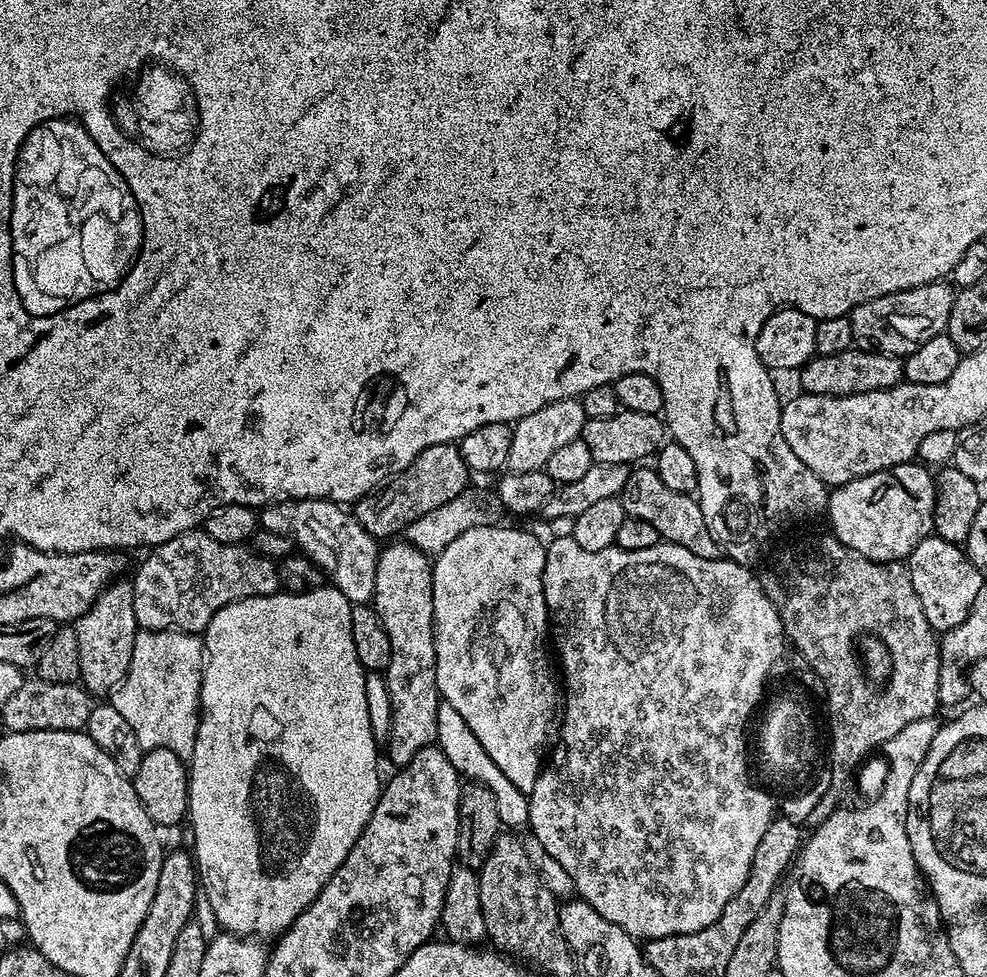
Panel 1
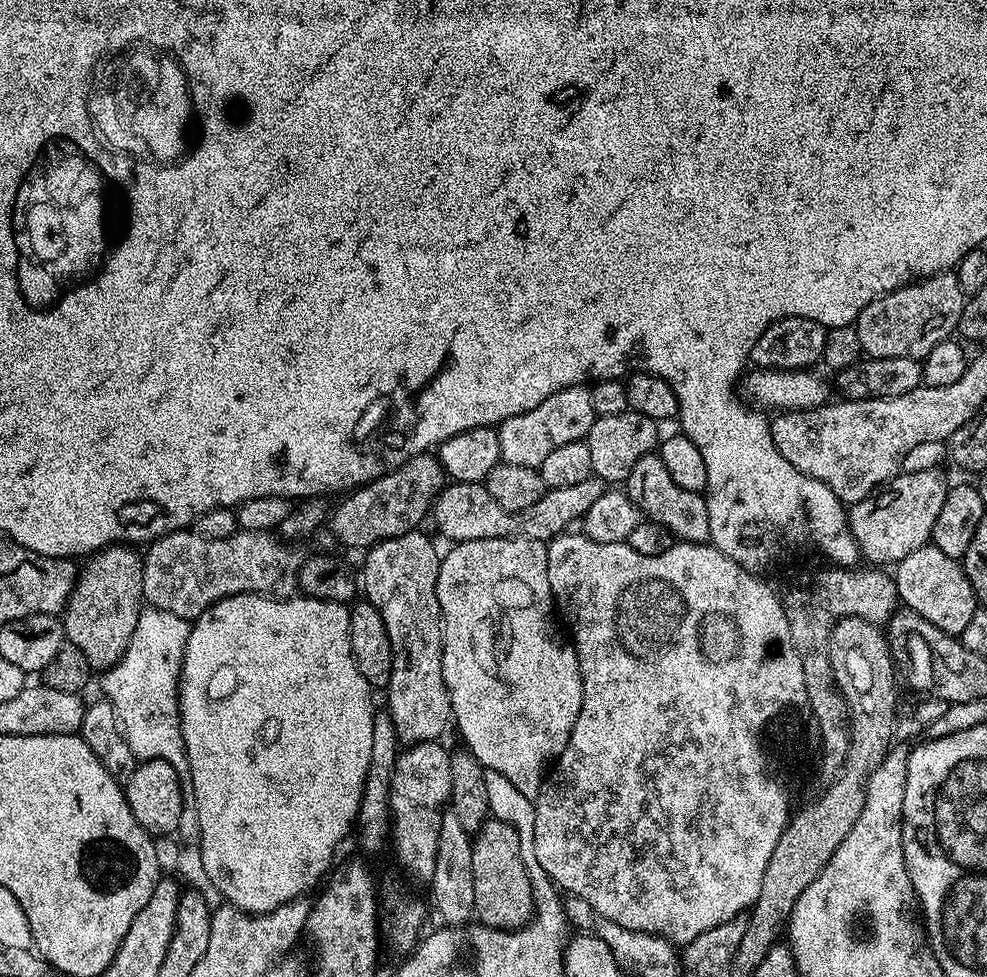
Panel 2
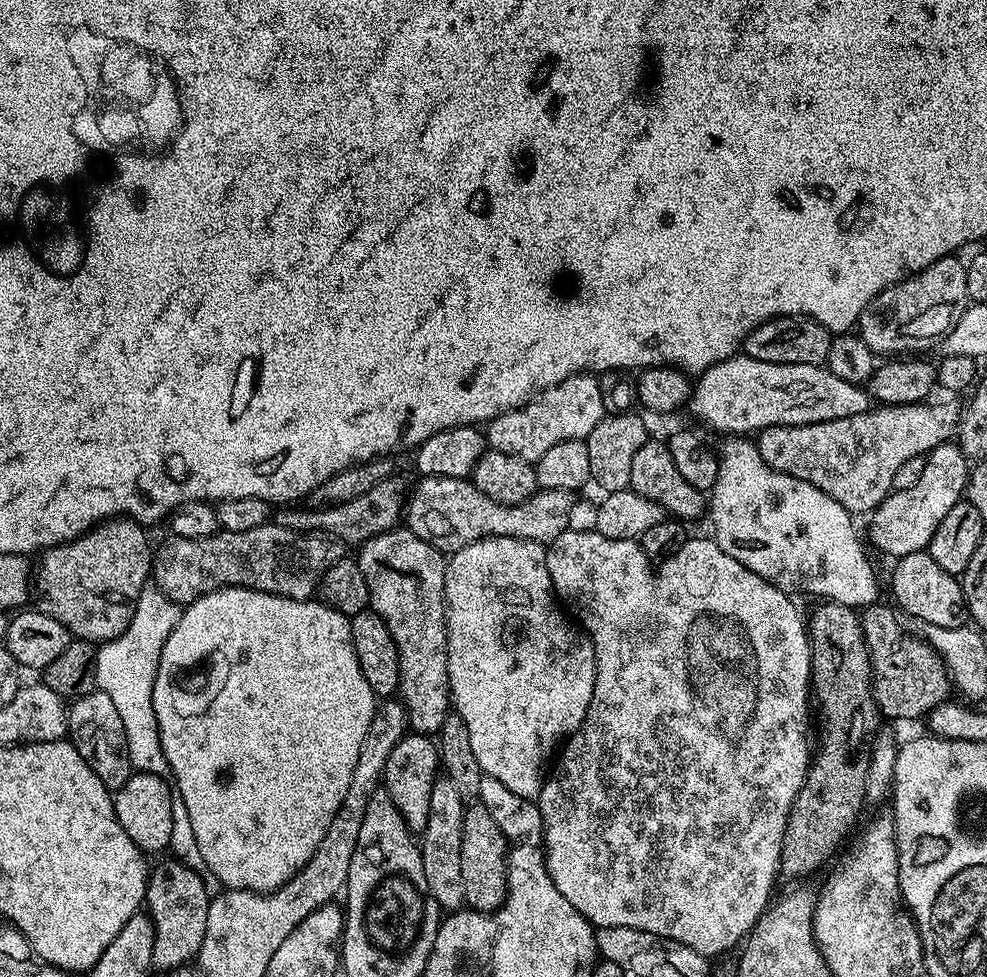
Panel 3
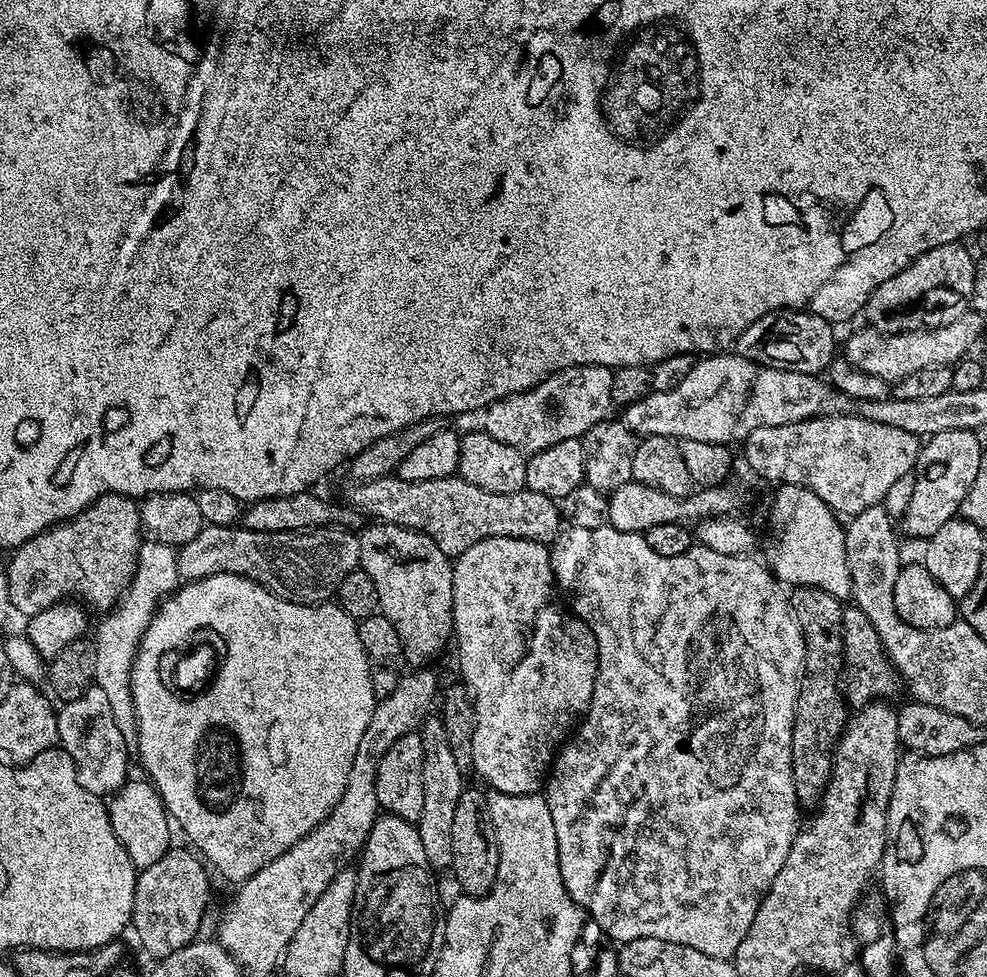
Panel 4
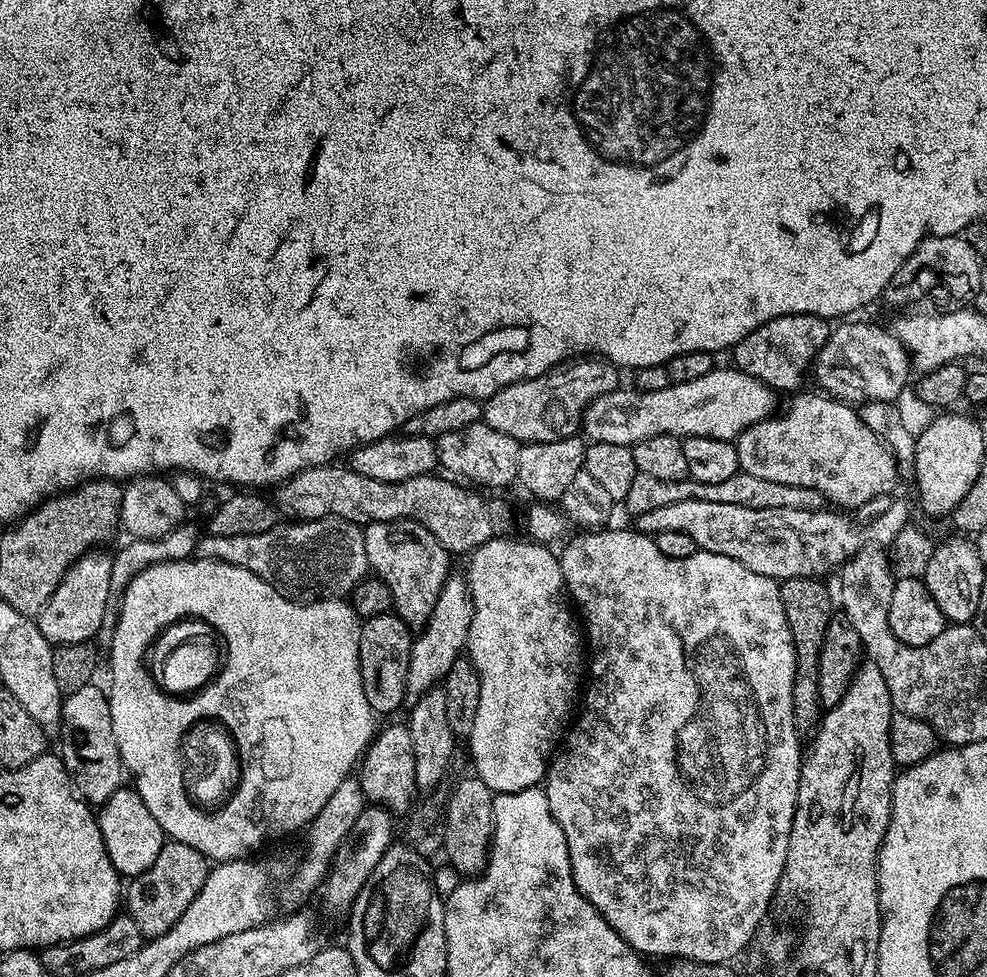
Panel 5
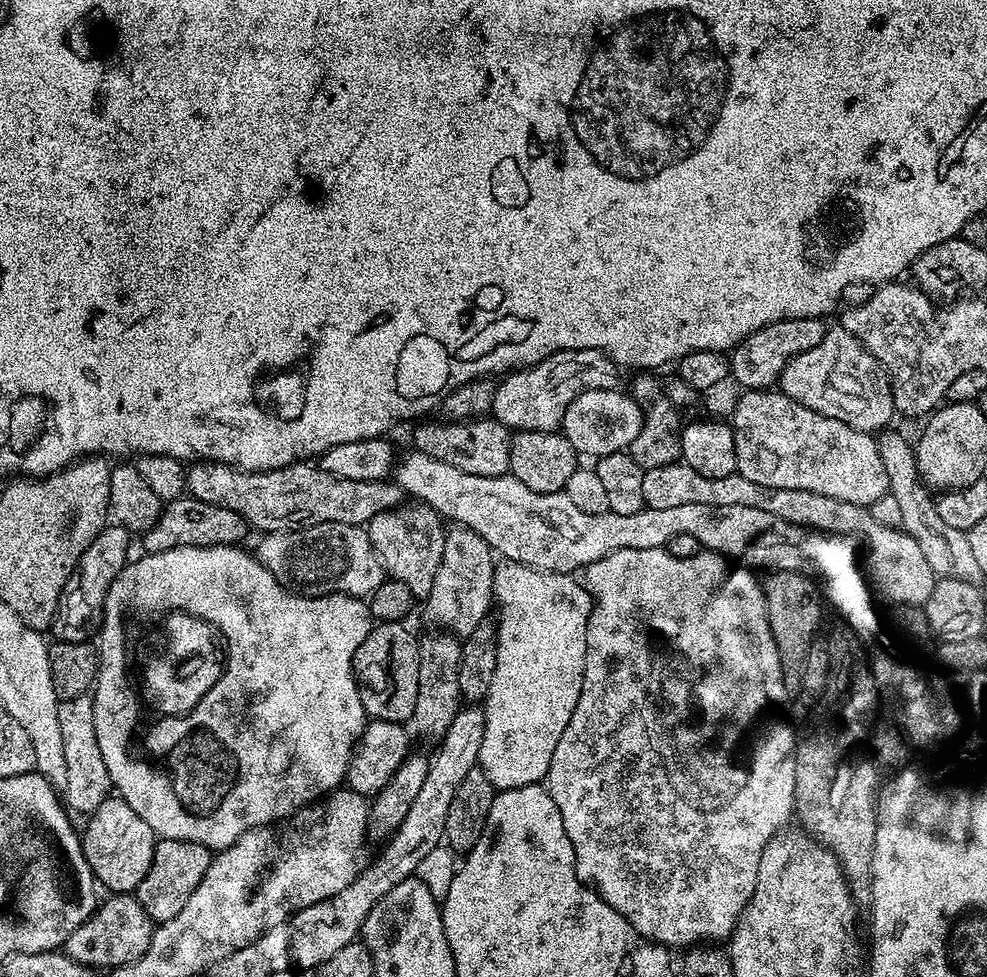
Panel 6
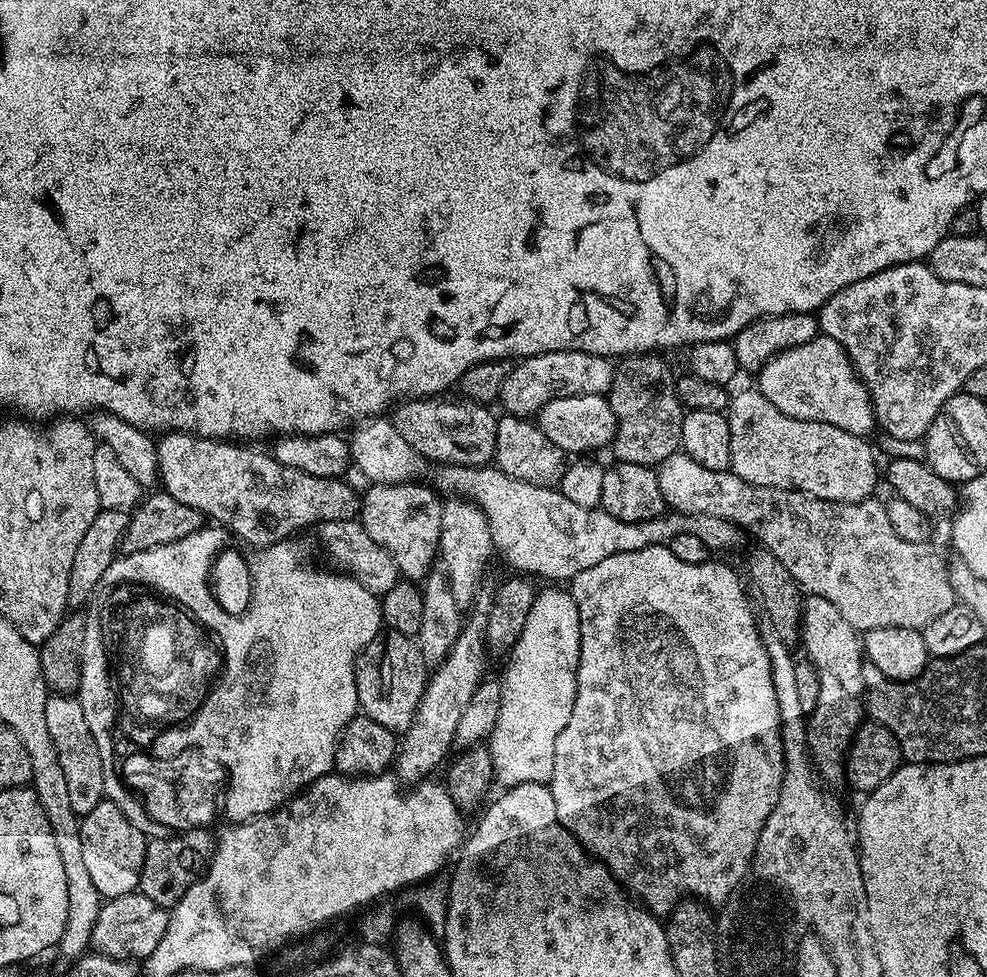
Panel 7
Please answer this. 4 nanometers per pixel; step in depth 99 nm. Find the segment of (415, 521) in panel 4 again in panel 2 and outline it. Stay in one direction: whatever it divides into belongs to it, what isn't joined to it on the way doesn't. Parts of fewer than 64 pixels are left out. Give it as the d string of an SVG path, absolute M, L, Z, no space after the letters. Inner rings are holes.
M592 475L586 482L577 482L574 486L550 488L545 491L534 506L526 506L521 512L507 512L490 498L483 483L461 484L452 482L445 486L431 506L430 520L436 523L436 528L448 539L448 542L461 540L489 540L502 538L507 540L517 536L525 536L528 540L543 540L545 542L556 539L566 533L567 527L574 518L584 518L586 510L602 498L606 491L604 481Z

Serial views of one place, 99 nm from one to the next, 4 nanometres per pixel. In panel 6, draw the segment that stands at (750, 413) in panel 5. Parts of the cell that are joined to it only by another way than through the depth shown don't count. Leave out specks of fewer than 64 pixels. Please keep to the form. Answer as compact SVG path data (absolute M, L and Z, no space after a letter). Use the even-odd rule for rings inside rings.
M616 388L590 390L578 394L578 398L570 402L564 415L562 434L581 457L599 458L606 454L623 452L631 449L634 438L638 438L644 414L627 391L620 391Z

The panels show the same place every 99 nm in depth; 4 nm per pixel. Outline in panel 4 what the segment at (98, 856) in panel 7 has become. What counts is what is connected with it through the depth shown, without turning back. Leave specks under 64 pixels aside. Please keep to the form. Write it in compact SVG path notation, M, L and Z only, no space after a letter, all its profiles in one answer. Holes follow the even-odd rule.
M129 778L120 789L112 793L107 805L110 826L114 826L114 834L118 842L122 842L126 854L130 854L132 865L138 870L146 866L154 866L154 862L158 862L158 858L162 858L162 854L168 852L173 843L172 832L174 833L170 817L155 783L144 778L141 780Z

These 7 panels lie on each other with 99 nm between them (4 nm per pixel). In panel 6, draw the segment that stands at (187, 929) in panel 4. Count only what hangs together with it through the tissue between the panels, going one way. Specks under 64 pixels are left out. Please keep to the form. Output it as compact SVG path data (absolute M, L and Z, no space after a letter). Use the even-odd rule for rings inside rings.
M157 839L150 870L146 870L146 878L138 882L134 893L136 900L142 902L142 910L146 910L153 925L170 922L170 918L175 918L182 911L190 894L198 890L198 882L202 882L206 870L210 870L213 855L212 849L198 842Z

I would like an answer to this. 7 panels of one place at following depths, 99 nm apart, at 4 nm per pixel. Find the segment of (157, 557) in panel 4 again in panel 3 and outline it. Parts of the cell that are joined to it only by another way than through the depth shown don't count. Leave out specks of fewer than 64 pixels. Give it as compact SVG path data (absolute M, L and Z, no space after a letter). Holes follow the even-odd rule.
M145 587L136 603L134 618L130 618L130 626L126 626L126 630L118 638L107 640L96 649L96 687L114 701L118 715L122 717L122 730L126 730L128 757L136 772L149 772L163 777L167 777L170 772L166 758L162 754L162 742L154 714L154 680L162 658L162 646L166 646L166 638L170 638L174 626L180 621L181 611L181 605L175 604L159 588Z

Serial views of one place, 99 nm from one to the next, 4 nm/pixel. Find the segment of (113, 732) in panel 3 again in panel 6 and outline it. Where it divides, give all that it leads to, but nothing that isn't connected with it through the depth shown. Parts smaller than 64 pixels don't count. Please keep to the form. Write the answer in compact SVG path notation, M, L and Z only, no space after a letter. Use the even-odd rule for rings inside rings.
M91 695L61 700L56 709L58 722L62 726L62 743L66 745L66 786L62 789L62 800L73 813L90 814L98 810L98 806L102 806L102 802L113 791L112 779L108 773L110 760L105 750L99 746L98 734L94 728Z

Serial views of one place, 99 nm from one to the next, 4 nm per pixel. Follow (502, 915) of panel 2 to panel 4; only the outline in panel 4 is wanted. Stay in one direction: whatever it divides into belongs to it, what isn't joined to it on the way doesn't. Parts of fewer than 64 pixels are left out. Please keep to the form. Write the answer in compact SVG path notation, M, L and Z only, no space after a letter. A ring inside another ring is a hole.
M472 786L465 787L458 806L454 809L454 858L450 872L461 883L461 890L466 896L484 896L492 888L498 874L500 861L500 843L490 818L490 806L487 795Z

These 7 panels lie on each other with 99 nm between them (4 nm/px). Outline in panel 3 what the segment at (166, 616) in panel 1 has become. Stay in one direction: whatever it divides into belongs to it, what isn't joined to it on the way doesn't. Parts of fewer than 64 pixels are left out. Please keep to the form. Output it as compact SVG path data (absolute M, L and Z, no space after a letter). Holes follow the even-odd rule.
M269 522L241 532L218 531L206 538L178 538L172 536L164 545L155 549L152 557L151 579L175 604L187 606L219 588L249 588L255 592L274 594L293 600L310 600L317 595L320 580L334 566L345 559L346 548L325 532L299 532Z

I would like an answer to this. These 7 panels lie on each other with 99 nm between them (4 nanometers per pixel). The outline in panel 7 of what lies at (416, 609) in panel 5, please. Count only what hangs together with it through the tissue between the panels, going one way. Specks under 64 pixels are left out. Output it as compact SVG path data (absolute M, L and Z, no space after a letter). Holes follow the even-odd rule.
M409 482L407 484L372 484L369 487L369 492L366 491L362 496L362 507L360 509L359 521L364 525L366 534L370 534L370 538L374 538L374 542L378 542L378 546L382 546L382 550L386 550L390 554L390 558L394 558L394 562L398 566L401 577L405 580L410 580L413 582L423 581L424 577L428 575L429 572L433 571L434 565L432 563L437 563L438 553L440 551L440 535L442 534L442 510L444 505L442 503L441 497L438 495L437 489L435 487L429 486L427 488L424 482Z

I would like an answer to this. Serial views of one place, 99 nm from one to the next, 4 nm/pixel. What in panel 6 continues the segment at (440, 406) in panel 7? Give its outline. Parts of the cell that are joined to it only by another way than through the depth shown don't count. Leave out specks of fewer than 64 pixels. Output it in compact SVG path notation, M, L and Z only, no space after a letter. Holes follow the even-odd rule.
M473 418L455 422L439 422L440 424L424 423L428 422L420 422L415 425L415 427L417 426L415 451L426 454L430 458L438 458L438 462L446 462L446 466L455 466L457 470L466 470L466 474L478 474L479 476L509 475L510 446L512 445L513 433L506 425L500 424L494 418Z

